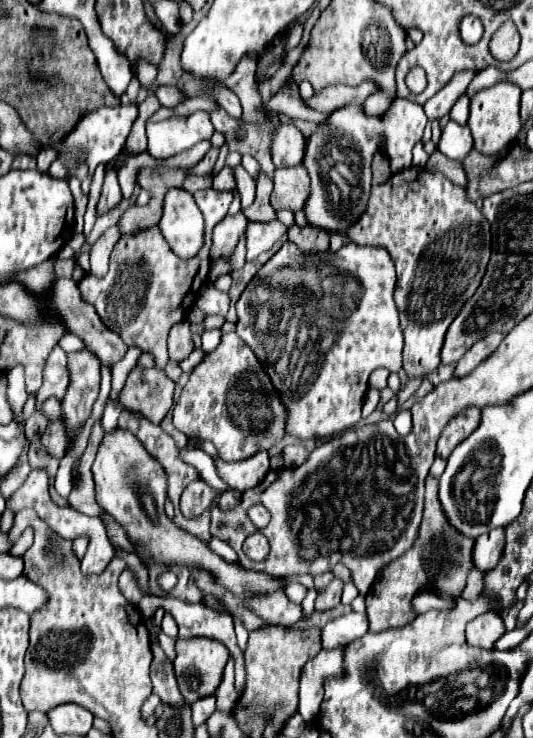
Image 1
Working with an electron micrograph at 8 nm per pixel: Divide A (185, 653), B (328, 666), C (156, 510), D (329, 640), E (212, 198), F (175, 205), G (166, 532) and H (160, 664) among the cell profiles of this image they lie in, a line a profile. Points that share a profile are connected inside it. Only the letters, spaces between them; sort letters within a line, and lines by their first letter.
A
B
C G
D
E
F
H

